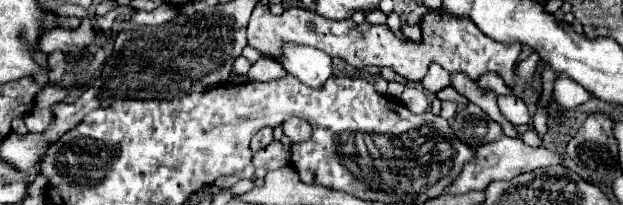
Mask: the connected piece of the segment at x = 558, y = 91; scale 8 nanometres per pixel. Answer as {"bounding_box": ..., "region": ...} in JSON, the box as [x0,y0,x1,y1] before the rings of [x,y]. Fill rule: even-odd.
{"bounding_box":[551,76,589,108],"region":[[[565,76],[555,78],[551,102],[557,104],[557,108],[577,108],[579,104],[583,104],[587,100],[589,100],[589,92],[585,88],[581,88],[575,80],[565,78]]]}

